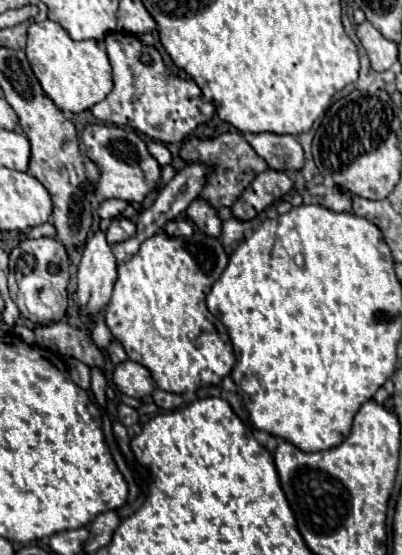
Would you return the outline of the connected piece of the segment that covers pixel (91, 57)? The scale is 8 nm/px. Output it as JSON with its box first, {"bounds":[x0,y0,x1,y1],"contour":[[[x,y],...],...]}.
{"bounds":[25,19,113,113],"contour":[[[45,19],[29,27],[27,47],[25,47],[29,65],[41,83],[43,91],[53,99],[61,111],[83,113],[99,103],[113,89],[111,65],[105,53],[103,41],[73,41],[69,33],[55,21]]]}

